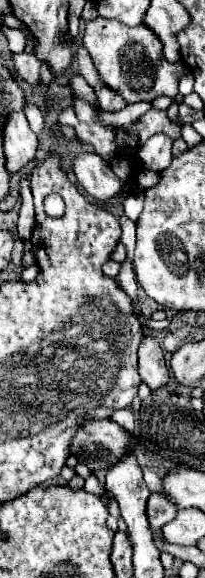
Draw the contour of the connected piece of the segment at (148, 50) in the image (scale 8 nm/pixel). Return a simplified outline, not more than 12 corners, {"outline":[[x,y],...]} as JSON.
{"outline":[[97,18],[83,44],[101,80],[127,102],[177,96],[169,62],[147,26]]}

